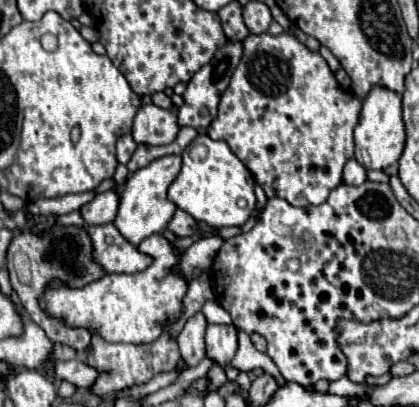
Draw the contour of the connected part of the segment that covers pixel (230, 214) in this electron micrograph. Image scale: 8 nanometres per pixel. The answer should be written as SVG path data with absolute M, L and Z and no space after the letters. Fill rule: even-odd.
M199 133L181 153L183 165L175 181L169 185L169 201L179 209L189 213L195 221L205 221L213 227L233 227L243 225L251 211L255 209L255 189L249 169L231 153L225 141L213 141L209 135ZM245 199L247 205L241 207L239 201Z

